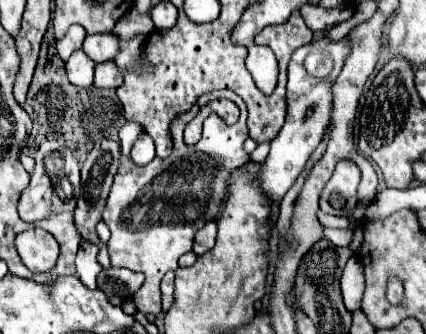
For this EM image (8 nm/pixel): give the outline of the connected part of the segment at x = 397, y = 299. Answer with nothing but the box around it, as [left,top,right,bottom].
[387,279,403,303]

